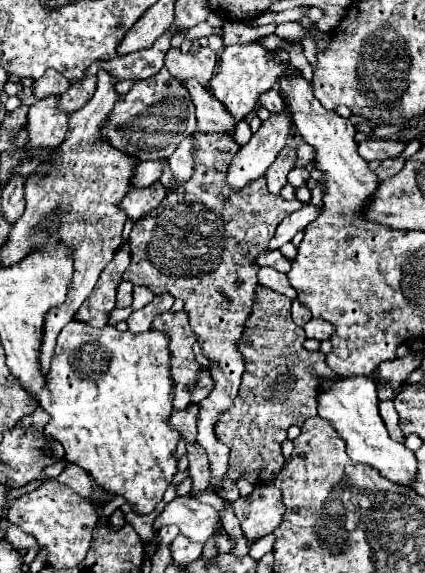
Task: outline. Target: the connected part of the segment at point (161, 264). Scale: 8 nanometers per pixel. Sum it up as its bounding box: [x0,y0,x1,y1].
[124,133,300,495]

